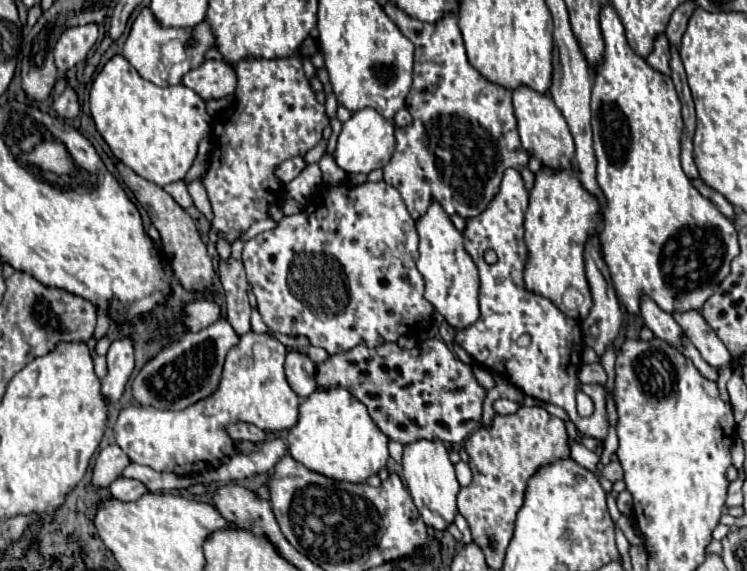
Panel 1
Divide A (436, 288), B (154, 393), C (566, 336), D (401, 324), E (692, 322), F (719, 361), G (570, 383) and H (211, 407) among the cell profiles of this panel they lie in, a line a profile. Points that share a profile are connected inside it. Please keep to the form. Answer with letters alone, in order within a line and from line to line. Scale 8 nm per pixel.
A
B
C G
D
E F
H

